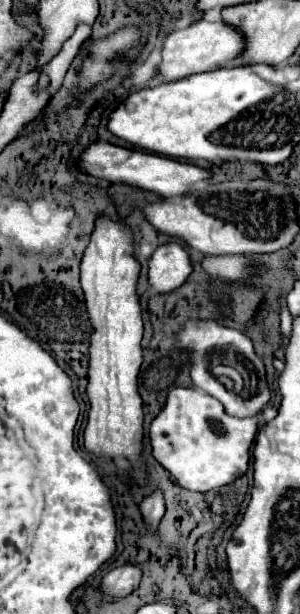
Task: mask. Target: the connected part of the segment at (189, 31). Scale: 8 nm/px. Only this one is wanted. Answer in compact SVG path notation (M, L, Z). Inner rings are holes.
M198 20L190 24L188 28L176 30L170 36L166 36L162 52L160 52L162 62L156 66L156 70L164 82L176 82L192 74L236 66L240 52L242 52L242 36L234 28L230 28L222 20L218 22Z

